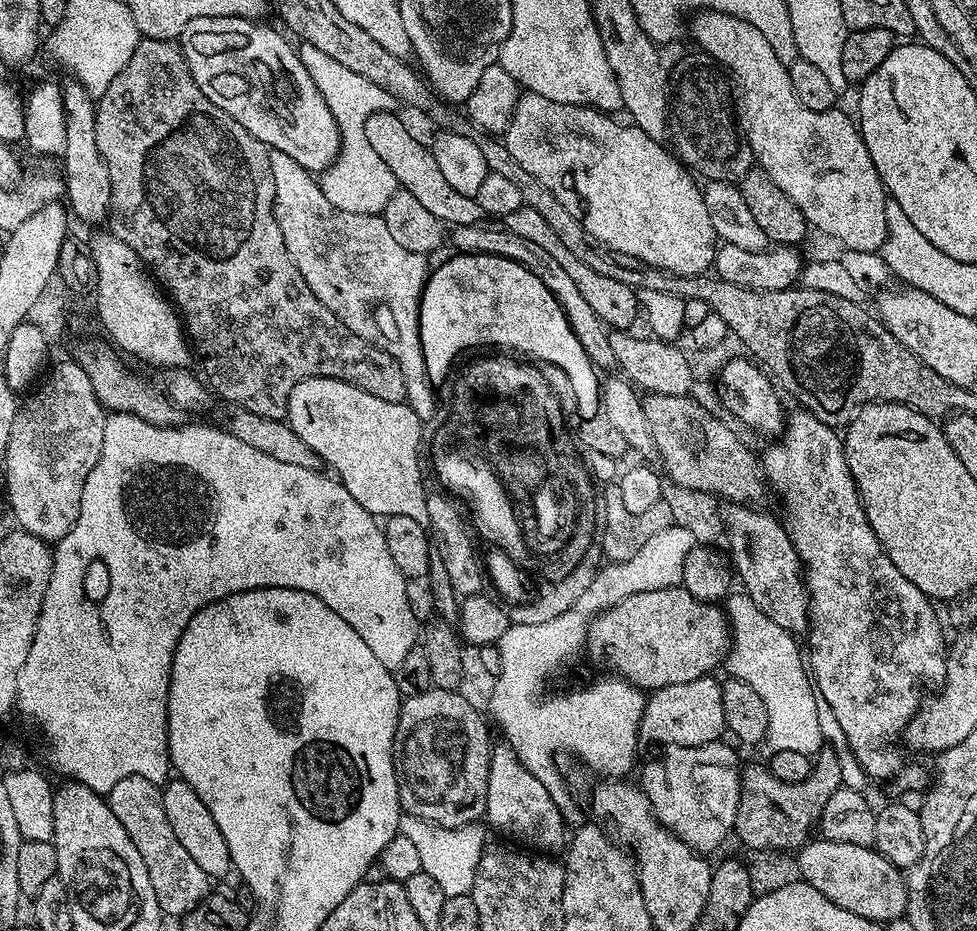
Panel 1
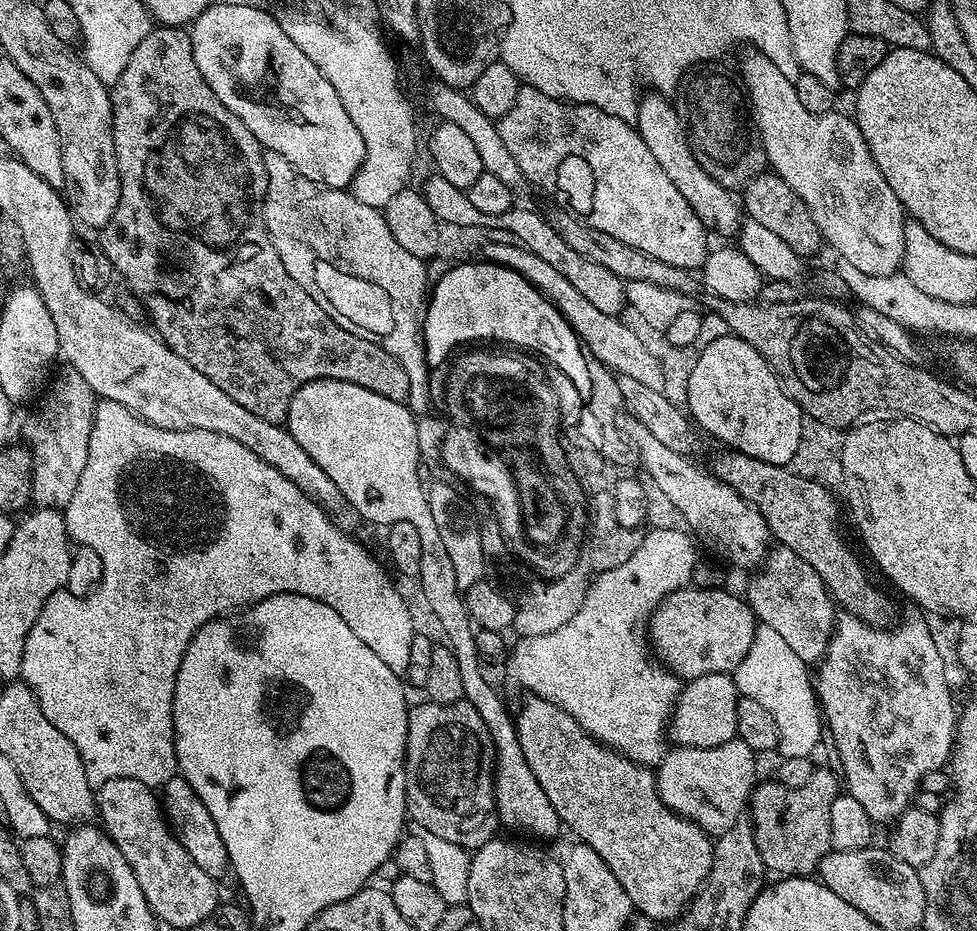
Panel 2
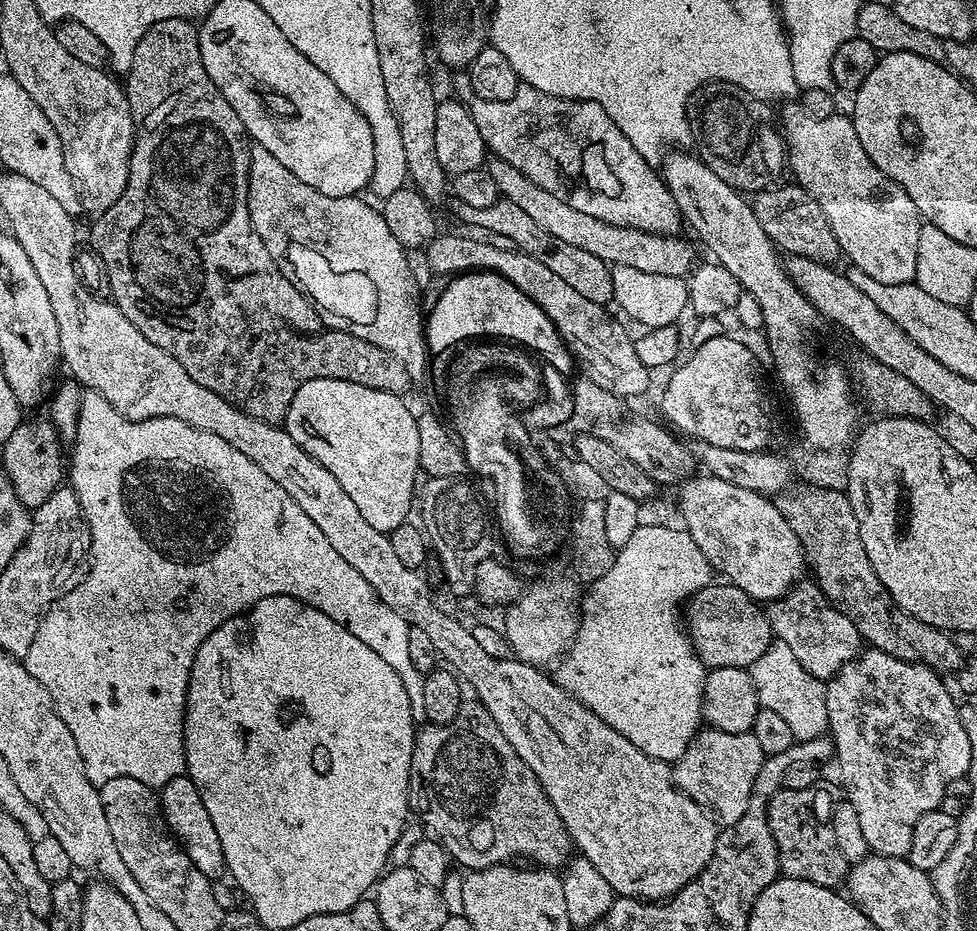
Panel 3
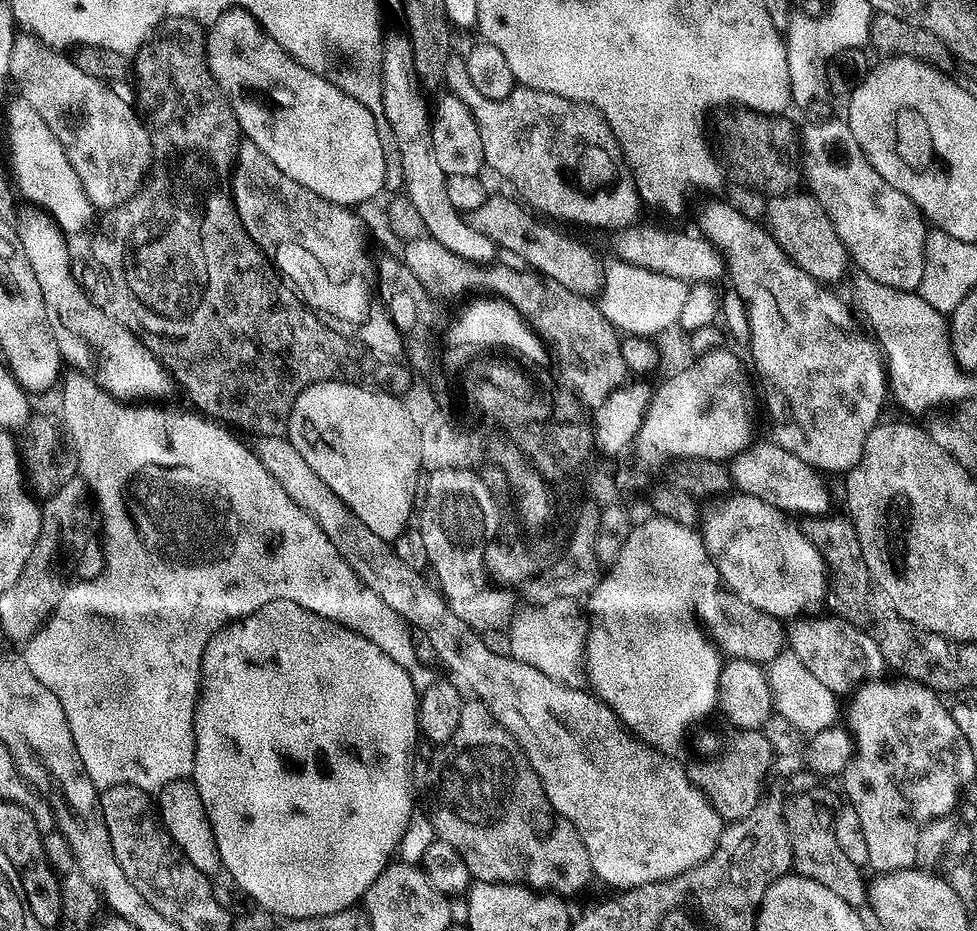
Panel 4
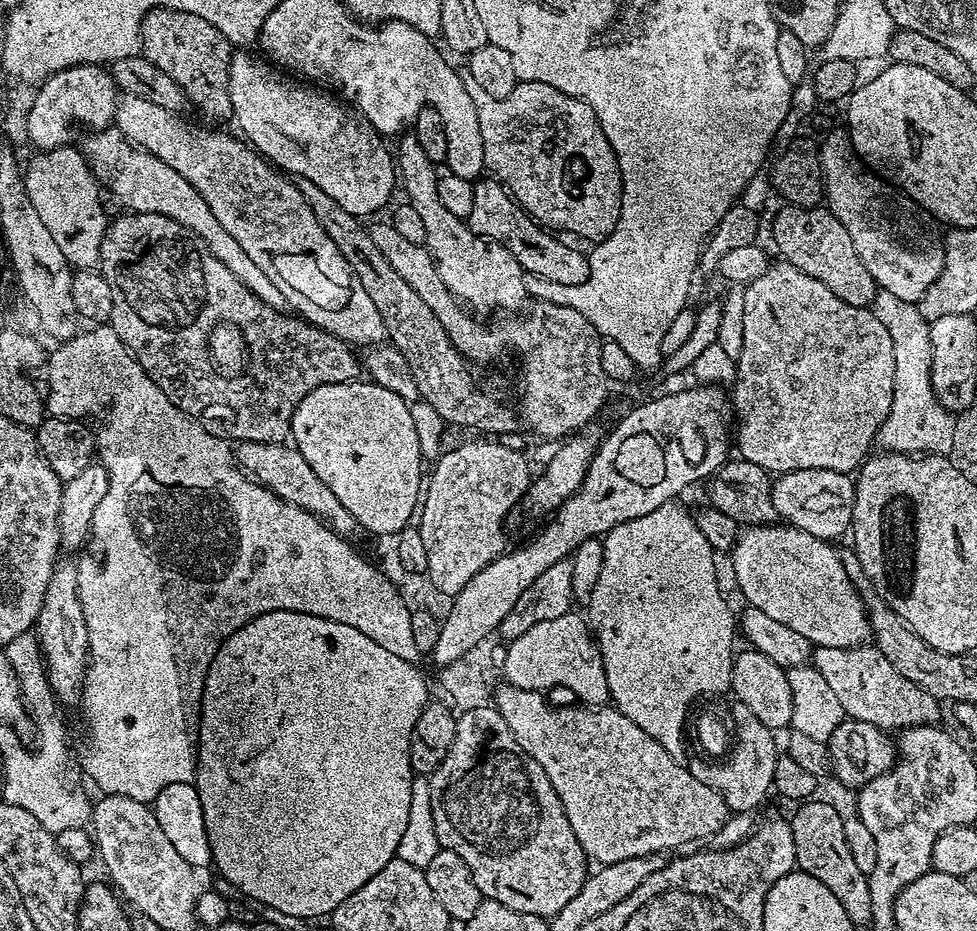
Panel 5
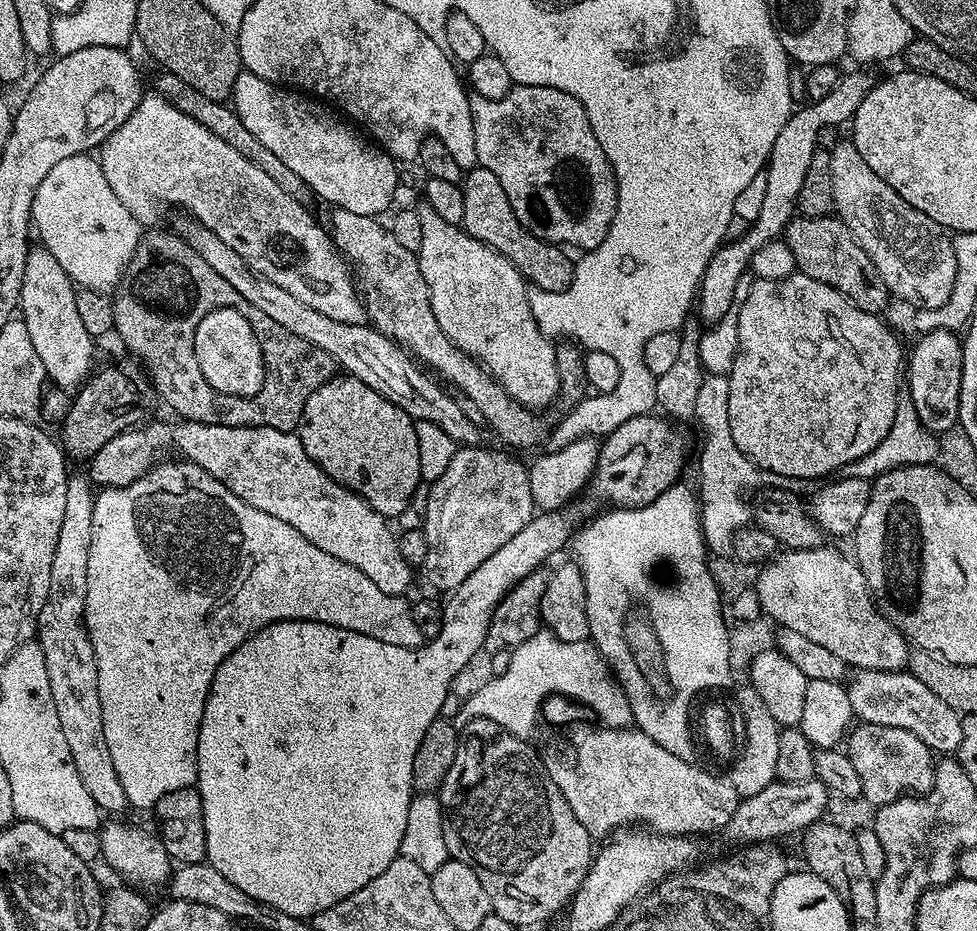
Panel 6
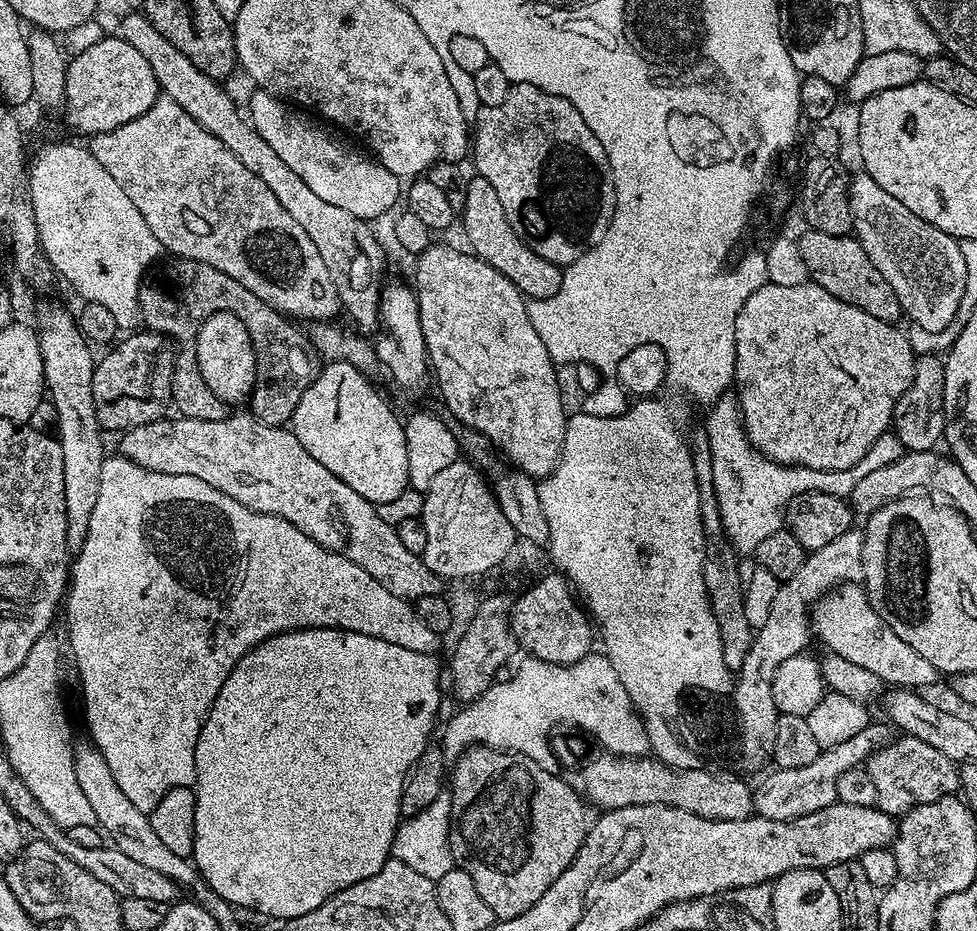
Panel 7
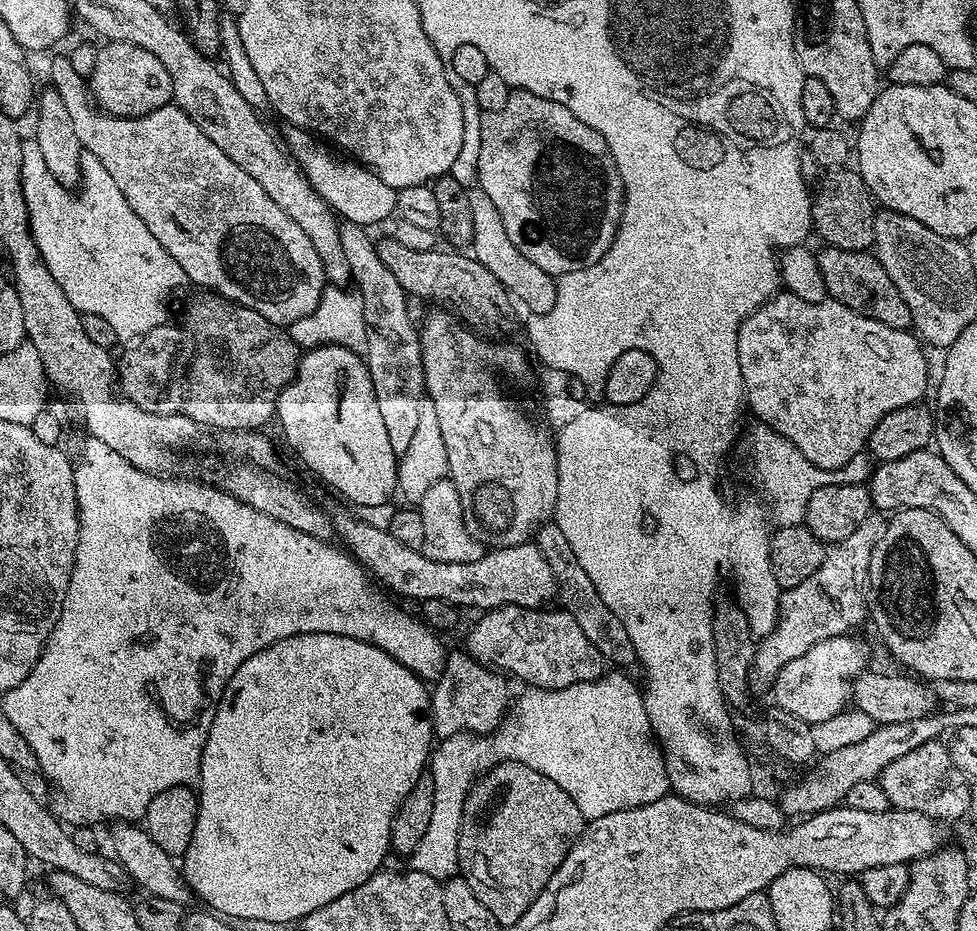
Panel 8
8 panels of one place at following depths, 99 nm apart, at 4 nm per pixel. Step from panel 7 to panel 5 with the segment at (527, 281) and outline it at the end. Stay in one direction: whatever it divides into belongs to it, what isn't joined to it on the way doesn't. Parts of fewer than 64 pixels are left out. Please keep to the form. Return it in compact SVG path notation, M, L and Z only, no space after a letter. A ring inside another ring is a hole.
M495 178L477 179L474 183L474 207L467 218L467 225L474 230L474 234L485 240L498 242L514 258L525 272L534 274L538 278L546 278L558 286L578 286L588 280L590 266L587 255L568 244L563 244L559 235L539 225L519 204L513 200L508 189Z

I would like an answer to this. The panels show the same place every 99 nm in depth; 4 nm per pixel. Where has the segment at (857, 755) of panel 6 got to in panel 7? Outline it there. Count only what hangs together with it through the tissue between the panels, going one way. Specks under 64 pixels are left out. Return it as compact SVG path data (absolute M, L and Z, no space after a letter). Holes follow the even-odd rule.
M907 734L897 735L891 742L878 748L867 759L866 769L877 791L875 807L893 818L899 818L913 808L938 802L960 788L957 761L946 758L942 750L934 750L930 742L922 742L922 738Z

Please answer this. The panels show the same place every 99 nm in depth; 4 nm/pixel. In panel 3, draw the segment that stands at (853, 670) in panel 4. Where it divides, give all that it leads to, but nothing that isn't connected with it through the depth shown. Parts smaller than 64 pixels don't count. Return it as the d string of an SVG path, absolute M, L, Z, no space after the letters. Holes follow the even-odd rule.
M804 578L795 583L783 597L771 601L767 605L766 611L773 637L779 643L790 646L794 658L798 658L798 662L802 662L802 666L806 666L806 670L810 674L814 674L814 678L825 682L831 680L833 676L838 674L838 670L842 670L842 666L846 666L846 662L856 659L862 651L862 641L858 630L854 630L854 622L850 622L850 618L846 618L846 614L839 612L826 599L823 590L811 579Z

